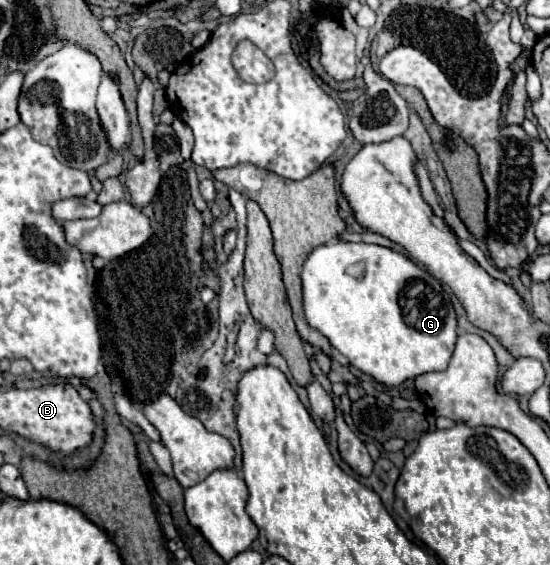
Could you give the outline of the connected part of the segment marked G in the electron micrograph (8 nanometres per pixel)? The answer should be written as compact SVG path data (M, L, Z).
M330 240L306 258L302 268L302 286L306 320L310 326L322 332L354 368L372 376L380 384L398 386L420 374L446 370L454 352L458 326L450 294L442 288L440 280L404 254L376 244Z

